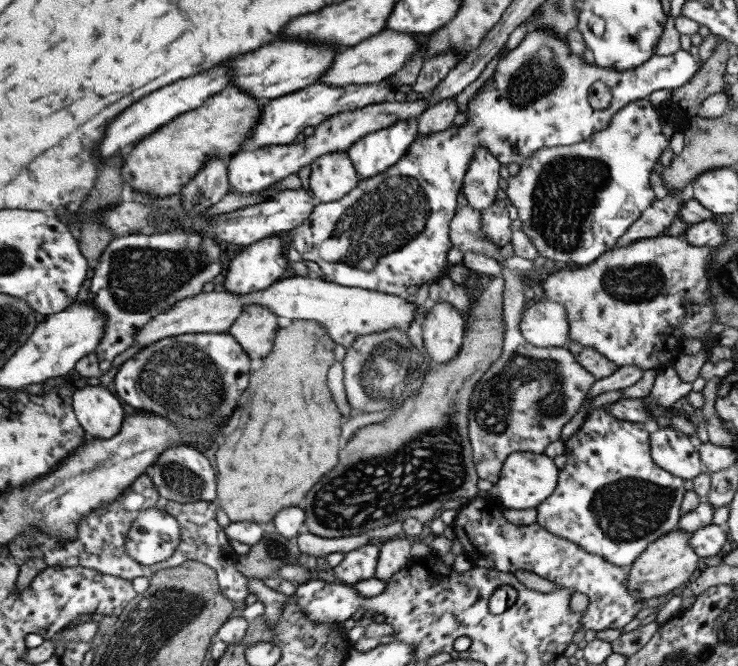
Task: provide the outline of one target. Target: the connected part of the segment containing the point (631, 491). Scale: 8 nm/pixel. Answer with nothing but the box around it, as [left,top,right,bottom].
[536,403,683,567]

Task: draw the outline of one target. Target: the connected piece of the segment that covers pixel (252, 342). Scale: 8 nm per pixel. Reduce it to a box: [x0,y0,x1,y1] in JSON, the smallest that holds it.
[227,304,278,358]

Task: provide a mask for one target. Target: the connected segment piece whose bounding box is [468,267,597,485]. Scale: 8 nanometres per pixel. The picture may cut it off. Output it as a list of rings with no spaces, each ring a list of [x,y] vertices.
[[[504,267],[500,276],[504,278],[503,290],[503,320],[506,332],[503,338],[502,354],[484,371],[482,378],[473,390],[469,419],[469,439],[471,442],[473,461],[477,475],[494,485],[498,482],[499,474],[506,457],[513,452],[534,452],[542,454],[545,448],[561,438],[564,425],[580,410],[587,398],[596,377],[576,362],[576,357],[566,348],[552,347],[551,349],[534,346],[521,333],[519,322],[530,297],[518,276],[520,271]]]

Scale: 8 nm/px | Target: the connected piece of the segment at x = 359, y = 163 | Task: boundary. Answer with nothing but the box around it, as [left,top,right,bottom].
[347,117,418,179]

